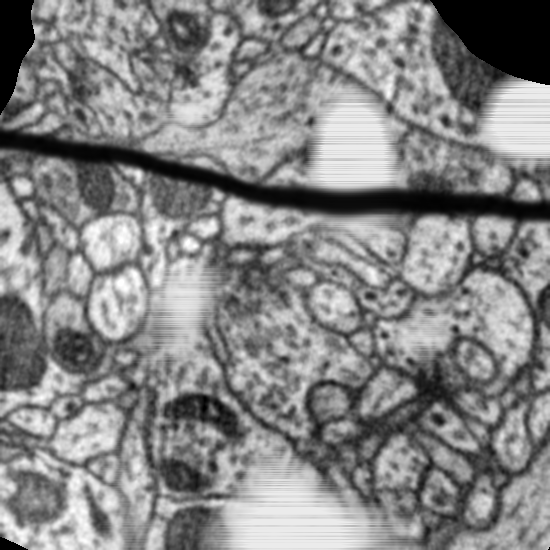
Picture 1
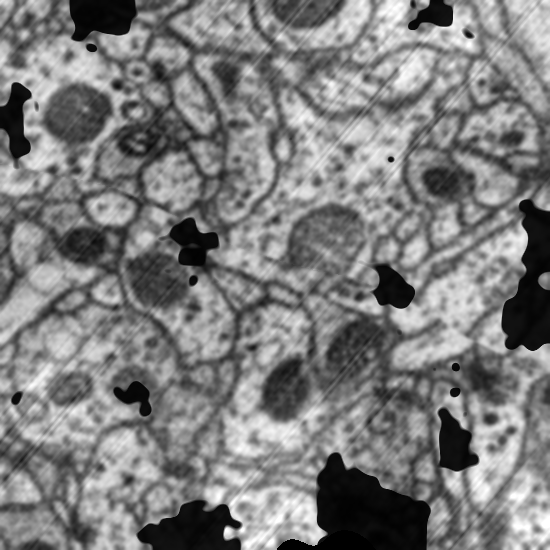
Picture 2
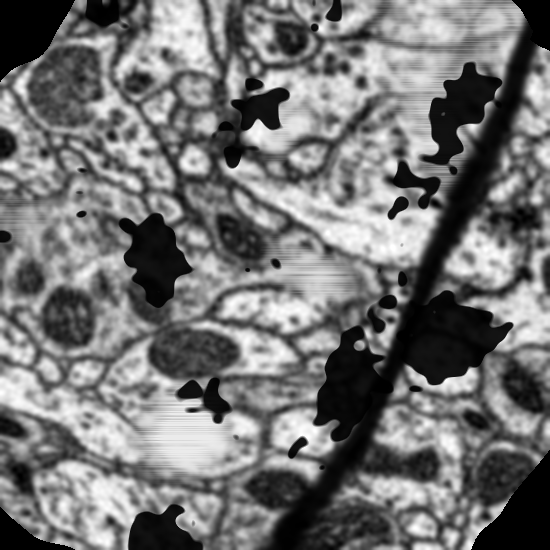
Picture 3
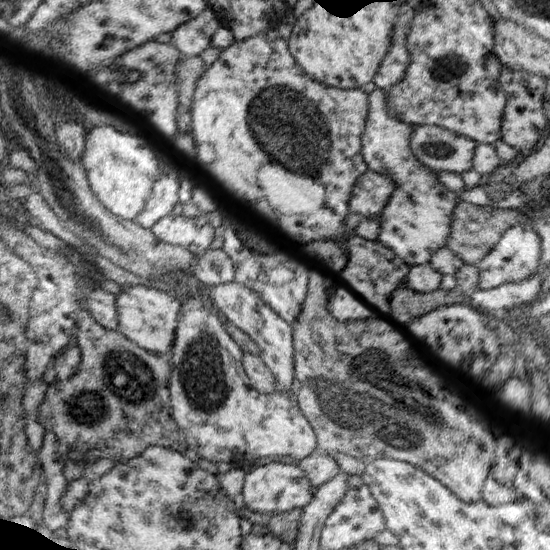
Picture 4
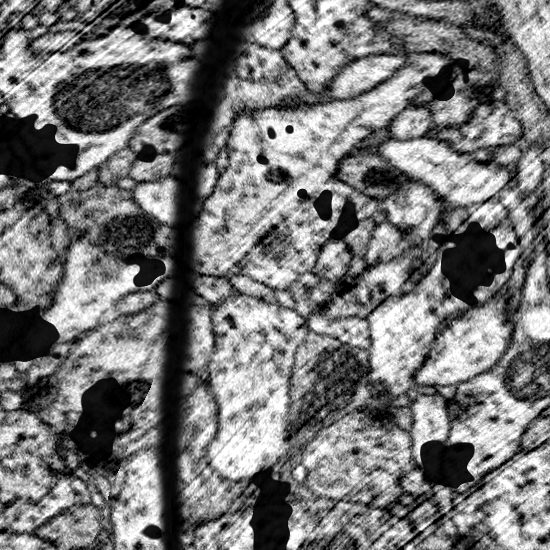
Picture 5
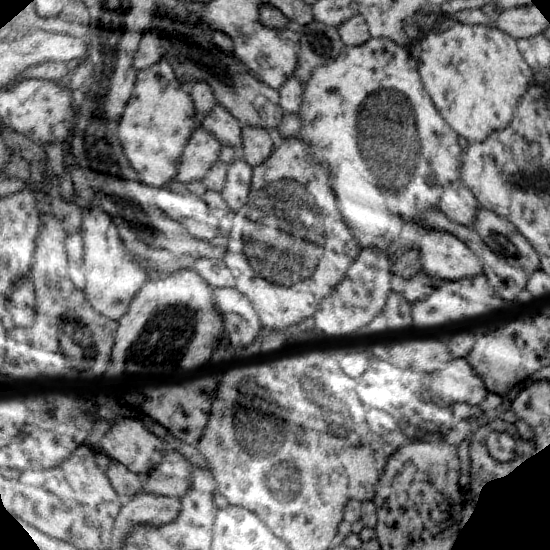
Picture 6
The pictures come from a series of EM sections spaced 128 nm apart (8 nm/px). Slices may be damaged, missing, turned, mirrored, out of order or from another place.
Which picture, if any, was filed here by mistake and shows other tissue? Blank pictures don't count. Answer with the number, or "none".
none

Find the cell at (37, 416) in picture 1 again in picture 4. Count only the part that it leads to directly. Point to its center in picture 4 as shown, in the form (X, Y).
(523, 122)

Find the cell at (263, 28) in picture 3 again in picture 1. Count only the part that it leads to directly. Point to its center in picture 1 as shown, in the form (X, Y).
(198, 437)

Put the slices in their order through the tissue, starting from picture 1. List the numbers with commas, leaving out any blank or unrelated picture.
1, 5, 2, 6, 4, 3

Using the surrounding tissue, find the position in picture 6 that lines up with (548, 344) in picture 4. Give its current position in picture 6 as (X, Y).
(483, 457)

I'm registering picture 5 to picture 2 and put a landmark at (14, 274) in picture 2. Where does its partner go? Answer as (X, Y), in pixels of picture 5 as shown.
(60, 271)

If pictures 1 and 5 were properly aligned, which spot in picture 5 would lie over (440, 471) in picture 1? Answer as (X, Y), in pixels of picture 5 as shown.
(496, 138)

